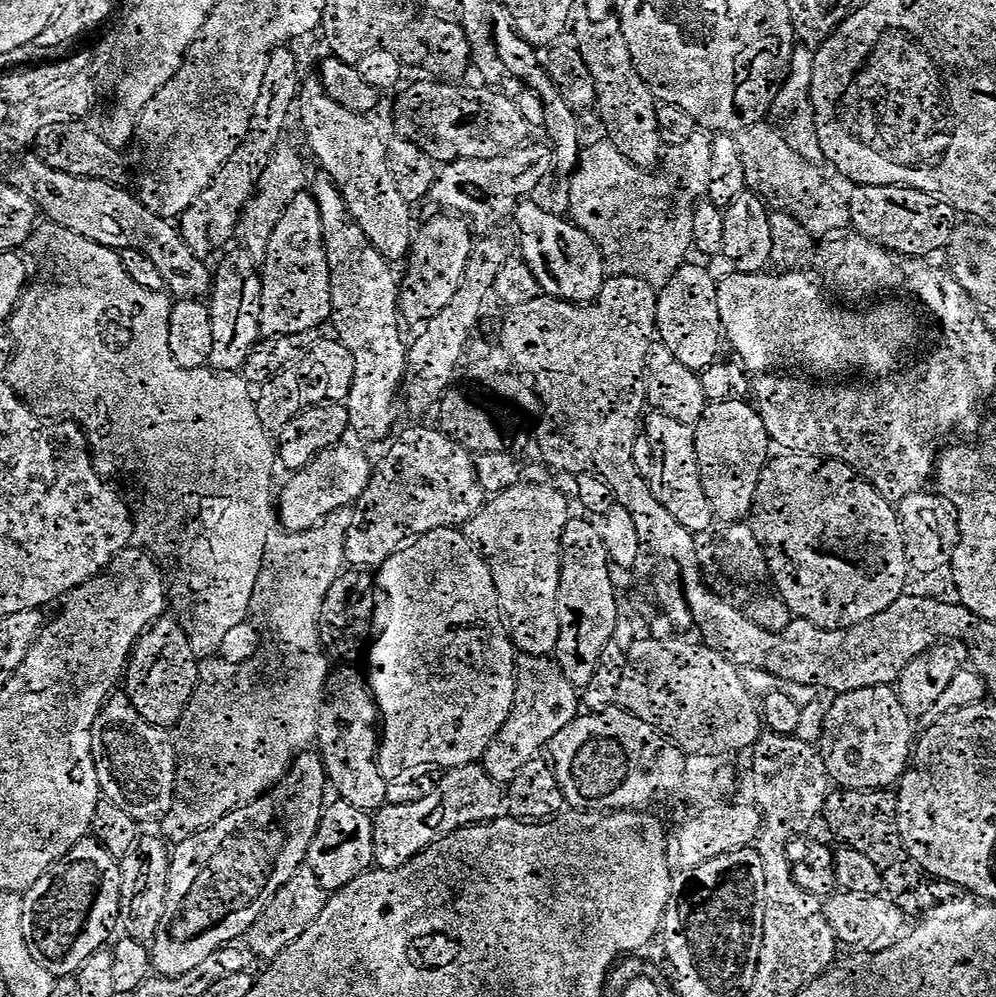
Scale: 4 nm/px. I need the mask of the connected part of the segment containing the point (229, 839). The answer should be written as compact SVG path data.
M305 750L293 760L292 765L284 773L284 777L272 788L269 788L263 796L250 801L249 804L243 804L240 808L235 808L229 816L223 816L217 824L203 828L198 834L186 838L186 842L175 845L171 849L172 865L170 866L170 882L168 883L168 909L164 915L164 923L161 924L160 931L157 932L155 940L151 941L150 944L152 967L155 975L174 977L190 974L190 970L194 970L194 966L202 966L202 962L206 962L206 958L210 958L210 954L214 954L214 950L225 948L232 940L239 940L248 933L250 926L254 926L254 922L262 914L262 910L266 910L266 906L270 906L270 902L276 897L278 890L282 890L282 886L289 884L301 868L305 867L308 851L311 850L316 835L320 833L320 824L324 821L324 809L326 807L324 791L329 791L329 788L330 777L323 756L320 755L319 751Z

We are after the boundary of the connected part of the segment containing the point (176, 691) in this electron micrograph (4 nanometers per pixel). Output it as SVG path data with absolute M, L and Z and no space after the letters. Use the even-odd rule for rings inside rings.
M161 618L140 636L132 651L126 673L126 695L146 722L159 728L175 729L186 714L200 681L200 666L201 661L190 646L188 631L175 618Z

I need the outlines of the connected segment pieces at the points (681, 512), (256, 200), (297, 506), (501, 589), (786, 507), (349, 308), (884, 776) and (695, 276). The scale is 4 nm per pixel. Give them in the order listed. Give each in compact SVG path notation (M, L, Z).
M652 410L647 413L642 424L646 440L656 444L660 451L660 488L655 489L656 497L694 534L701 534L714 524L714 513L710 506L710 498L700 481L698 470L698 450L696 449L696 430L691 424L678 422L678 418L670 418L670 414Z
M282 142L276 147L276 153L272 156L272 164L266 168L266 174L260 179L258 194L253 196L240 218L239 239L244 239L243 247L251 256L257 258L262 258L267 254L270 238L278 222L282 222L282 216L286 214L290 202L294 202L294 198L298 198L298 194L305 191L309 183L308 172L304 169L304 160L300 157L299 150L288 143Z
M328 448L312 464L295 473L296 476L278 496L278 520L289 531L305 532L318 526L331 512L348 510L372 480L373 461L368 461L356 448Z
M515 484L510 490L493 495L480 513L466 525L466 535L481 552L490 566L494 586L498 590L500 607L510 629L517 653L526 656L552 656L558 646L558 594L560 593L560 555L562 534L570 513L568 500L548 484Z
M780 454L780 457L769 459L762 470L762 478L758 482L756 497L752 503L750 523L754 534L758 534L758 542L762 542L764 553L768 559L770 580L776 583L779 599L787 604L793 617L814 622L820 628L838 630L852 628L856 624L874 618L882 610L886 610L900 596L905 595L904 583L910 577L908 555L904 549L904 529L900 523L897 509L872 484L869 484L859 472L854 471L848 464L841 464L839 460L829 460L807 454Z
M321 178L314 184L310 192L322 214L324 245L332 275L330 324L340 335L337 336L339 343L345 344L350 354L354 354L352 386L346 392L351 431L357 432L364 440L384 440L392 431L397 431L396 419L400 416L400 408L402 412L404 377L408 375L410 344L400 333L401 281L392 273L390 261L375 248L370 238L366 238L335 182Z
M892 686L863 688L853 692L841 692L833 700L836 701L829 706L828 713L824 716L824 744L822 743L822 755L826 762L829 781L841 789L891 789L908 771L914 756L914 720L902 706L897 689Z
M692 263L681 264L680 269L668 280L668 285L659 289L656 297L656 330L659 343L663 347L668 348L684 366L701 373L721 359L720 343L723 345L726 337L724 323L718 314L717 277L712 277L706 269L699 268L698 265Z

